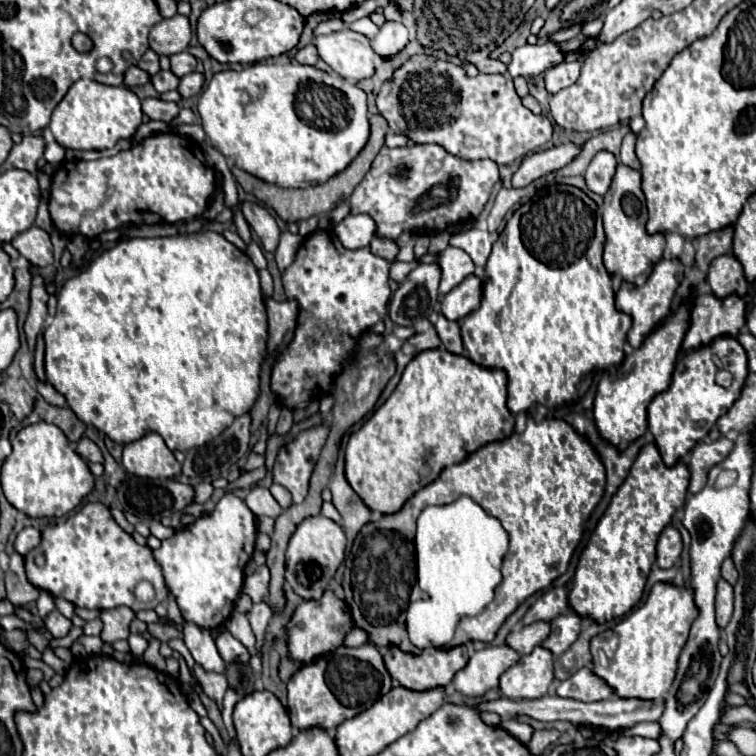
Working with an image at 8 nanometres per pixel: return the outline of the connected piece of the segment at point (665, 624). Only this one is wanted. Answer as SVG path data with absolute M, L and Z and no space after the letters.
M656 583L648 595L648 601L634 609L630 615L622 619L614 629L608 629L600 635L596 635L590 643L590 651L594 657L594 675L604 679L620 699L662 699L664 693L668 693L678 665L678 655L688 639L688 629L698 615L698 609L694 605L692 589L678 589L672 583Z

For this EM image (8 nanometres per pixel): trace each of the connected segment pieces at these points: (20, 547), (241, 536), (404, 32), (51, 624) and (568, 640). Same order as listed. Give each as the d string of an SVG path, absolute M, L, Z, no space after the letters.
M26 527L22 529L18 535L16 535L16 541L14 541L14 549L20 553L20 555L26 555L30 549L34 549L40 541L40 531L34 529L34 527Z
M226 493L210 515L198 517L194 523L164 539L162 547L154 551L160 563L166 585L180 605L182 617L194 621L204 629L214 629L232 613L234 601L244 583L244 567L252 559L256 539L256 519L244 501L232 493Z
M386 21L374 39L374 51L380 57L392 57L400 49L404 49L406 43L408 43L408 29L398 21Z
M54 609L52 613L48 613L48 617L44 619L44 627L52 633L52 637L64 637L68 633L68 629L72 627L70 619L66 619L58 609Z
M570 611L566 615L558 615L556 619L552 619L550 627L552 631L548 639L542 643L542 647L558 657L576 641L576 635L580 633L580 617Z

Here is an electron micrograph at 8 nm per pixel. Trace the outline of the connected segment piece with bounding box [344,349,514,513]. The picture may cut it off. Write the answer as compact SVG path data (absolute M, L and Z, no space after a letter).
M444 349L418 353L402 373L402 379L388 401L348 439L346 479L370 511L396 513L422 487L432 483L448 465L462 463L480 447L508 439L514 433L514 415L506 407L506 373L484 369L466 357L452 355Z

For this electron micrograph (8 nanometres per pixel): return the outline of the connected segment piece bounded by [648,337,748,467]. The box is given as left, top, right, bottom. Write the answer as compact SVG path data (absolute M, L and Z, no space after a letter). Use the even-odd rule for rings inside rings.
M720 337L712 345L688 351L678 357L670 387L656 395L648 407L648 429L654 435L654 443L668 467L674 467L678 461L682 461L686 453L708 435L718 417L722 417L732 407L740 395L746 375L746 351L732 337ZM720 369L728 369L734 375L734 381L728 389L718 387L714 381Z

